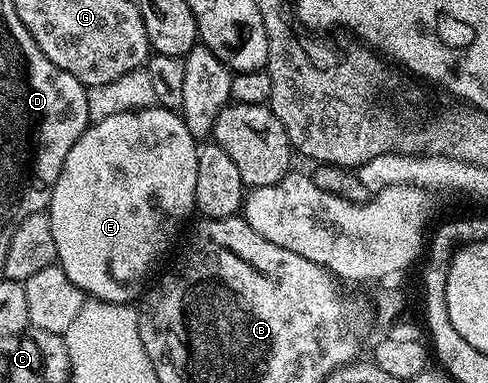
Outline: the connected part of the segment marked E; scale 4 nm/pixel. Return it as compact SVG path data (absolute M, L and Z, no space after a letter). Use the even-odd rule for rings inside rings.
M150 106L140 107L136 111L123 111L114 113L114 117L97 119L84 132L78 141L66 153L66 161L62 165L62 173L58 173L58 181L52 190L52 200L48 202L46 214L50 221L50 229L54 233L54 245L56 246L56 263L66 273L70 279L84 292L85 296L101 299L107 303L126 303L131 304L133 301L141 298L145 290L146 282L144 278L148 275L152 263L156 263L172 247L172 242L176 239L176 234L180 231L180 226L184 223L184 218L188 214L193 214L196 206L196 186L198 185L198 141L193 138L192 134L184 124L184 116L174 112L167 111L164 107Z

